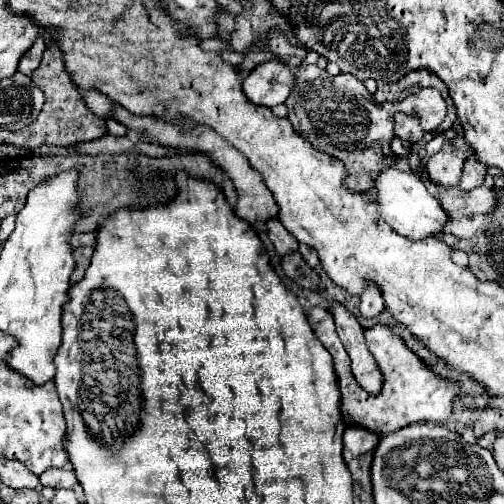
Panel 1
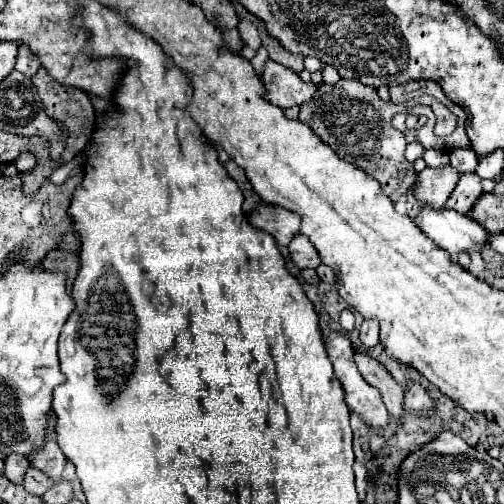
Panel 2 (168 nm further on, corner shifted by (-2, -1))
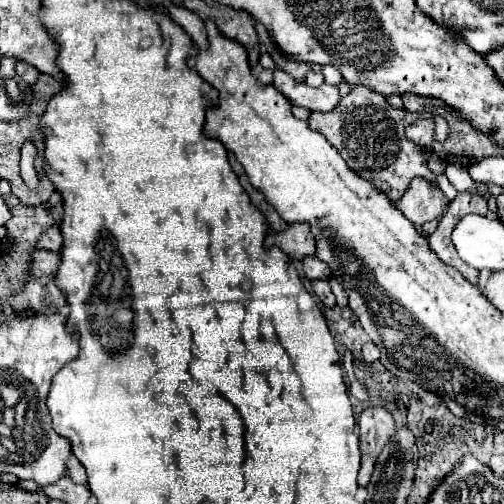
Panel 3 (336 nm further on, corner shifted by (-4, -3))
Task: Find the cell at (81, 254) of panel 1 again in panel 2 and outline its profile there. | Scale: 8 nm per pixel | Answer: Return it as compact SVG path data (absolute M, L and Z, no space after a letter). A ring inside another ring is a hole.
M49 250L47 256L41 262L43 270L51 270L51 272L65 272L67 274L67 288L73 286L73 280L77 276L79 270L79 256L73 252L65 252L65 250Z

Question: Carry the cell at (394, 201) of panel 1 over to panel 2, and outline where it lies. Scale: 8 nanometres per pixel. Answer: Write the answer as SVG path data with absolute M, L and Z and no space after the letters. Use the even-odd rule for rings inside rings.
M421 208L415 224L443 250L449 254L459 252L481 252L483 246L489 242L491 232L485 230L479 222L471 216L459 214L455 210L433 210Z

